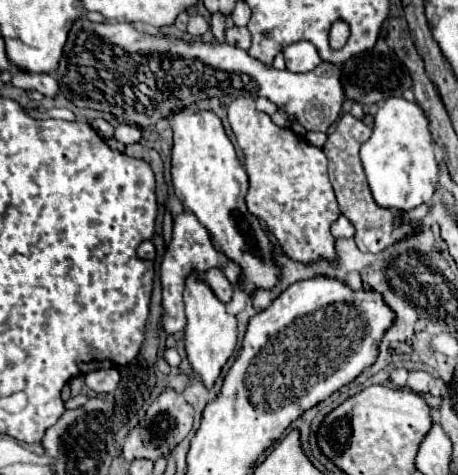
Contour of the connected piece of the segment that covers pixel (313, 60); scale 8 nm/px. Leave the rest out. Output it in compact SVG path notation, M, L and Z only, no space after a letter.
M299 41L285 47L283 55L285 55L287 71L291 73L309 73L321 63L317 49L309 41Z

